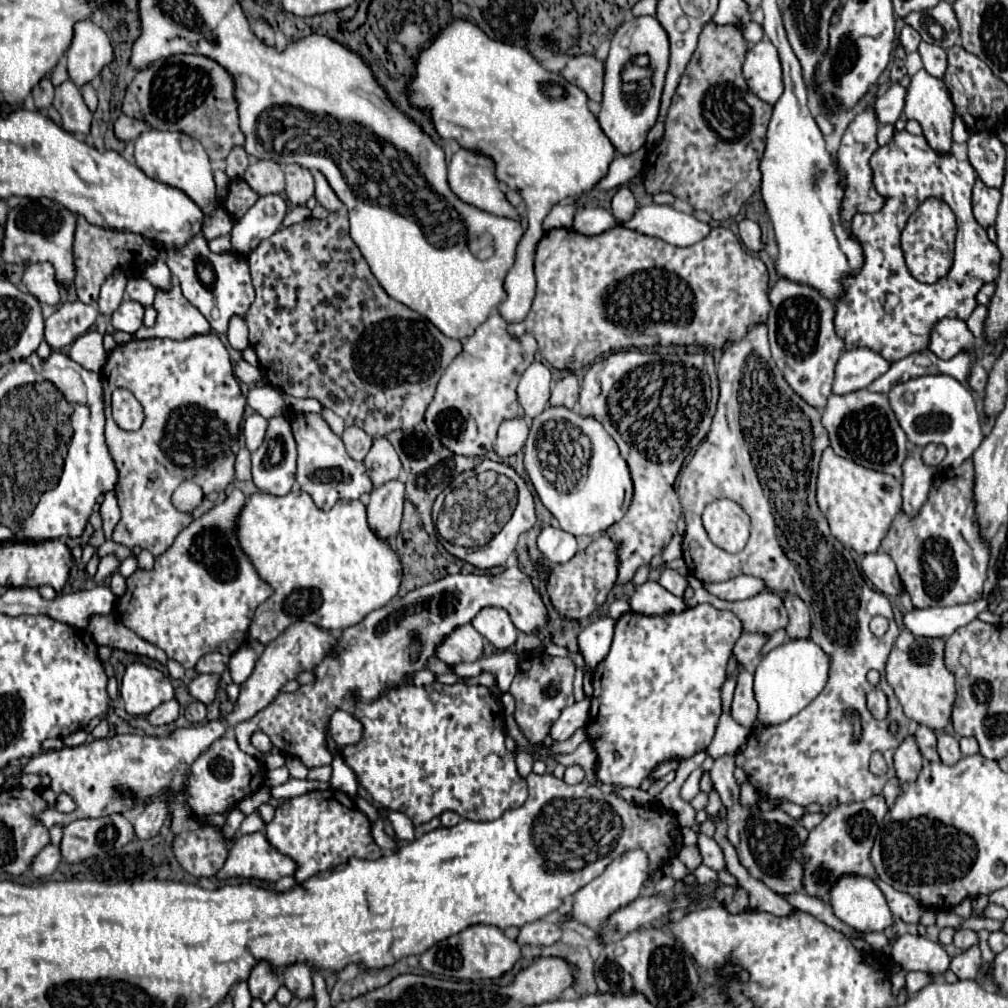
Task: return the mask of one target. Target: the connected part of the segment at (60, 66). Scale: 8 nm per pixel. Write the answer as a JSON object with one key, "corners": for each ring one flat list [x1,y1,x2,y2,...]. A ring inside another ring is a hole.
{"corners":[[65,55,61,57,61,61,55,65,53,73,51,73,51,79,53,79,53,85,61,85,65,79,67,79,67,65,65,65]]}

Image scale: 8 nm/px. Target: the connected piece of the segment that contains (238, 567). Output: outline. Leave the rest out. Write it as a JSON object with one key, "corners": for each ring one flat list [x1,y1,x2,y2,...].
{"corners":[[233,489,221,505,213,507,203,517,185,527,177,535,177,541,163,555,155,557,153,569,137,569,127,579,127,591,115,605,115,611,123,625,135,631,141,639,163,649,169,659,179,661,185,669,193,669,199,657,207,653,219,651,223,655,231,655,241,645,245,645,249,641,247,633,255,609,273,593,273,589,257,575,255,567,241,551,233,533,237,515,245,505,245,499,247,497,239,489]]}

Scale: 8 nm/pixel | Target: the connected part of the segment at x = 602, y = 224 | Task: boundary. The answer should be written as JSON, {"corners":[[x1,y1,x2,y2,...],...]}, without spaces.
{"corners":[[585,207,577,211,577,217,573,217,573,229,581,235,597,235,611,227,615,227,615,217,599,207]]}

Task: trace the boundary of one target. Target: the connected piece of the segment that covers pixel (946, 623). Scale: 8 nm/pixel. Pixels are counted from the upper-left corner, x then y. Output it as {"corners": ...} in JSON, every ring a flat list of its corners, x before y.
{"corners":[[979,599,953,607,911,609,903,615,903,627,917,637,949,637,955,629,971,623,987,605,989,599]]}

